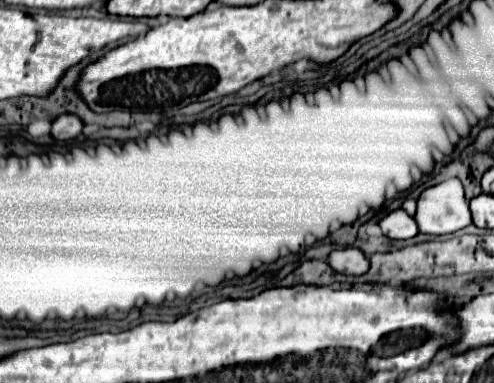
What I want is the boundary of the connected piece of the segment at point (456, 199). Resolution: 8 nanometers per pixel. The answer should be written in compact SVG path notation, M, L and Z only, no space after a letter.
M448 179L426 191L418 199L416 223L420 233L444 235L456 233L472 223L468 199L458 179Z

